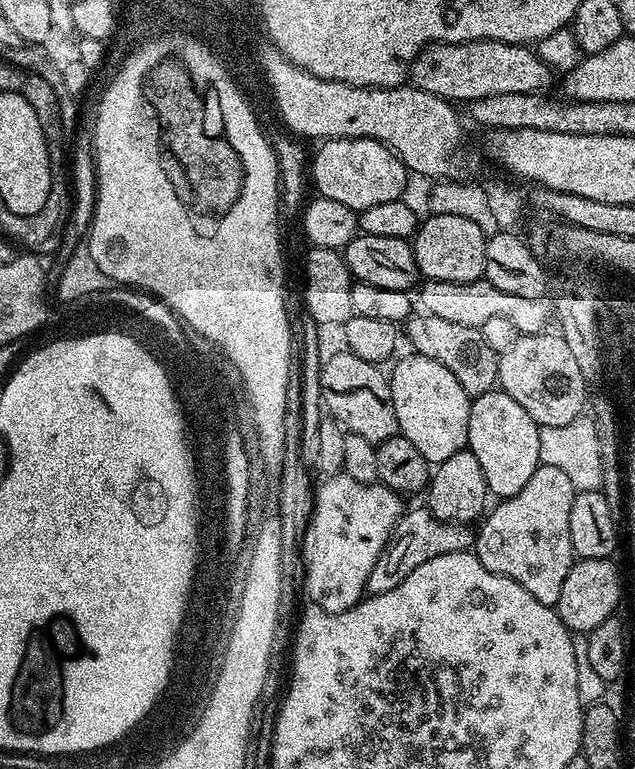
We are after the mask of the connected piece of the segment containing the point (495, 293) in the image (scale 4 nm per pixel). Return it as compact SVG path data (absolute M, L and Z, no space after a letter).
M483 278L474 282L438 282L437 280L430 280L421 283L419 288L420 300L424 303L423 311L427 315L434 318L443 318L446 321L454 322L461 326L470 326L471 328L480 328L482 322L487 322L490 318L510 318L510 322L514 322L514 326L520 333L525 336L534 336L549 327L548 320L554 314L553 303L550 304L544 296L518 298L518 294L506 294L502 290L498 290L498 286L494 286L489 280Z

